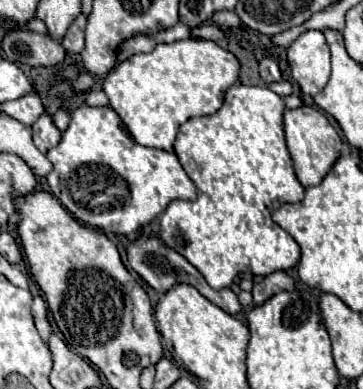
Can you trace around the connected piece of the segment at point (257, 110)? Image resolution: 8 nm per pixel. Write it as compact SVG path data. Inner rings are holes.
M236 83L226 91L224 103L214 115L192 117L180 125L178 151L174 147L174 153L192 183L206 197L198 197L196 201L172 201L160 219L160 239L164 245L186 257L204 275L212 289L230 287L234 277L244 271L262 277L274 271L288 271L300 259L298 243L282 227L272 223L274 209L304 199L304 187L294 175L292 159L286 149L282 113L282 97L266 85L244 87Z

